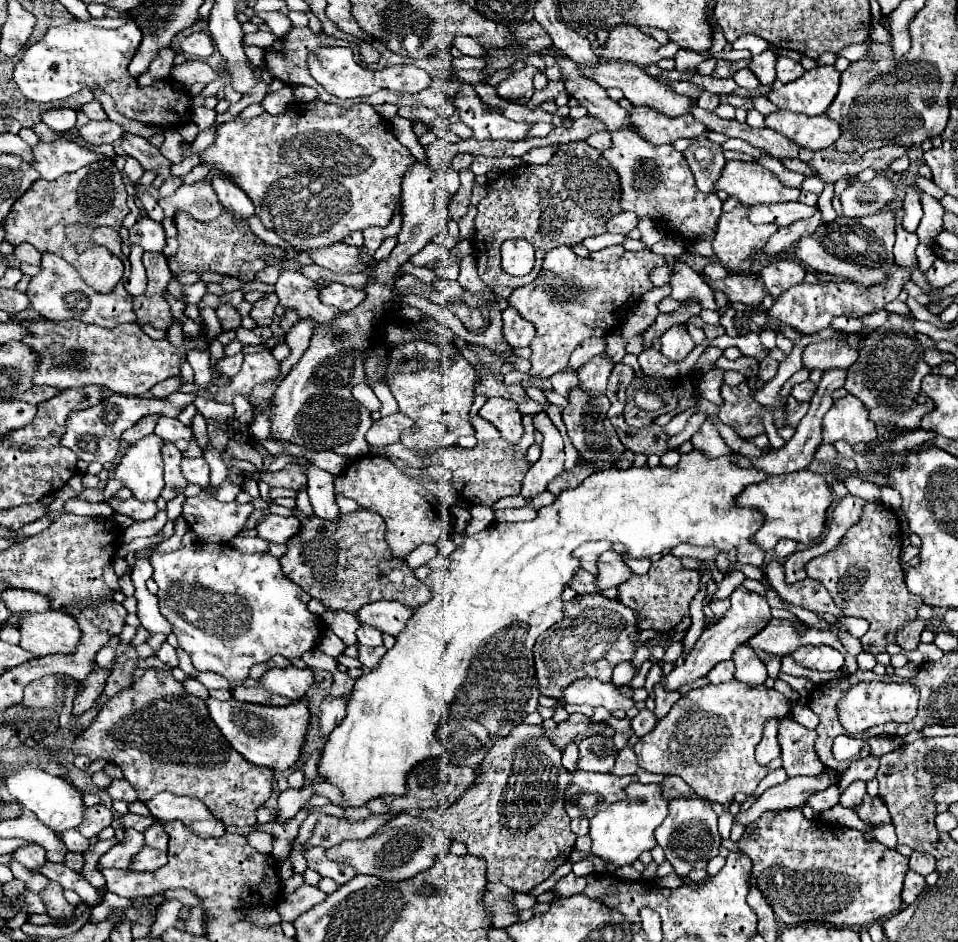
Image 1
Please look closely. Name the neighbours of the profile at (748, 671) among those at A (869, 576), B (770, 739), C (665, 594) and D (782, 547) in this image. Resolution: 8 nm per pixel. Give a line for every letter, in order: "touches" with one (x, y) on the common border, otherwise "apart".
A: apart
B: apart
C: apart
D: apart

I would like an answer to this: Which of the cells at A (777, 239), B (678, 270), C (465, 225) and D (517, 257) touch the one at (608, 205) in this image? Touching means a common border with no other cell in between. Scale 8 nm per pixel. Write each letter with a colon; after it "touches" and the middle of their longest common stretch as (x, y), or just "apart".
A: apart
B: apart
C: touches (474, 216)
D: touches (501, 256)

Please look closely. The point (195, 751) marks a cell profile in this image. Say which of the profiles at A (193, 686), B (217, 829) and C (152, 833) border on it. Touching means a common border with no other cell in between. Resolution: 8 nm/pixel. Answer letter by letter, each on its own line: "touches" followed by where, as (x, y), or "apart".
A: touches (191, 694)
B: touches (189, 797)
C: apart

